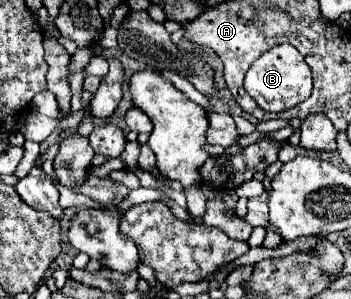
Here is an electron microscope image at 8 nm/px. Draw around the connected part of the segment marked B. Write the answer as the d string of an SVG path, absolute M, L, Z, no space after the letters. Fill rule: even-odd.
M290 43L276 45L274 49L262 53L244 77L244 89L264 111L284 111L302 103L312 91L312 73L304 57Z

